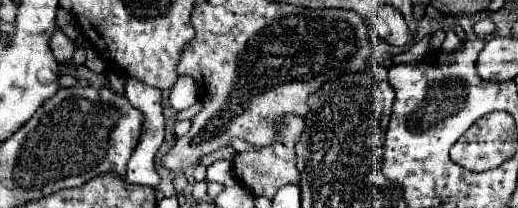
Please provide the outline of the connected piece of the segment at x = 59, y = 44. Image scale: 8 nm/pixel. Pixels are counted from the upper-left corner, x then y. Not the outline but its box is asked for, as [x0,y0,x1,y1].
[49,30,75,64]

